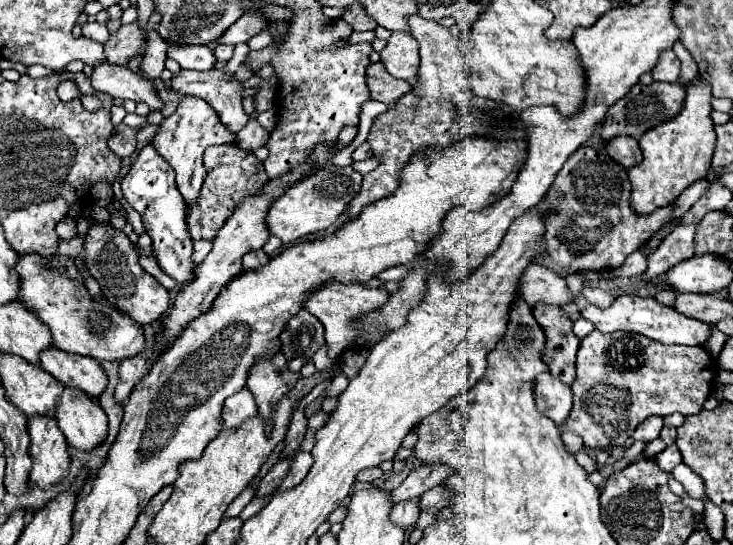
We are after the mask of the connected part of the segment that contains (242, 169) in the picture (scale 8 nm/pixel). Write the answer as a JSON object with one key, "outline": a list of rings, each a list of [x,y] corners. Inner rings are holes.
{"outline":[[[220,144],[212,146],[212,152],[206,152],[206,170],[208,176],[202,184],[200,196],[196,202],[186,206],[186,222],[190,238],[196,240],[212,240],[224,222],[234,214],[234,210],[252,196],[262,194],[264,186],[270,182],[268,174],[264,174],[262,162],[248,150],[242,150],[238,144]]]}

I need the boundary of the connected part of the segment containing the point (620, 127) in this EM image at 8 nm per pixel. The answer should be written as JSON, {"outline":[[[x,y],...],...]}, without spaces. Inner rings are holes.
{"outline":[[[652,82],[650,86],[636,84],[622,100],[616,102],[616,106],[612,106],[608,110],[608,116],[602,124],[602,138],[610,140],[610,138],[620,136],[620,134],[640,138],[652,126],[658,126],[660,122],[666,122],[668,118],[674,118],[680,112],[682,102],[684,102],[682,90],[684,90],[684,86],[680,86],[678,82]]]}

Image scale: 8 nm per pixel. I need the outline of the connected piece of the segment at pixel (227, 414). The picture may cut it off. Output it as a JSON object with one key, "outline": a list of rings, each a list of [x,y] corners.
{"outline":[[[242,388],[238,394],[230,396],[224,402],[222,408],[222,418],[224,418],[224,426],[228,428],[236,428],[240,422],[244,422],[246,418],[254,416],[258,412],[256,404],[254,404],[254,396],[250,394],[248,388]]]}

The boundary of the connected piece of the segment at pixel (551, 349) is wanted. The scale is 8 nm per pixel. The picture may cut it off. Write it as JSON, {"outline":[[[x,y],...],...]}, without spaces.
{"outline":[[[538,304],[532,314],[546,332],[544,362],[548,362],[550,374],[572,384],[576,352],[580,346],[580,340],[572,332],[572,320],[560,308],[546,304]]]}

